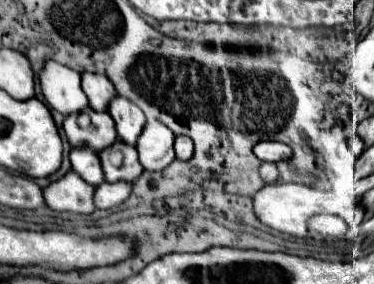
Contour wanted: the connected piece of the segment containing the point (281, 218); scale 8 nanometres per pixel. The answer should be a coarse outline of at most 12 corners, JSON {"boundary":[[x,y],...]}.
{"boundary":[[267,184],[253,196],[259,220],[307,236],[317,188]]}

